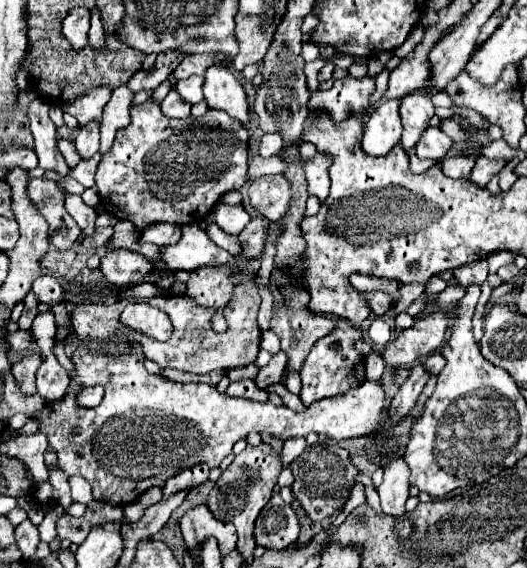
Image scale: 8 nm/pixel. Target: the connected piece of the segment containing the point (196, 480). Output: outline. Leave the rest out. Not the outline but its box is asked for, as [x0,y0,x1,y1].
[163,463,209,497]

